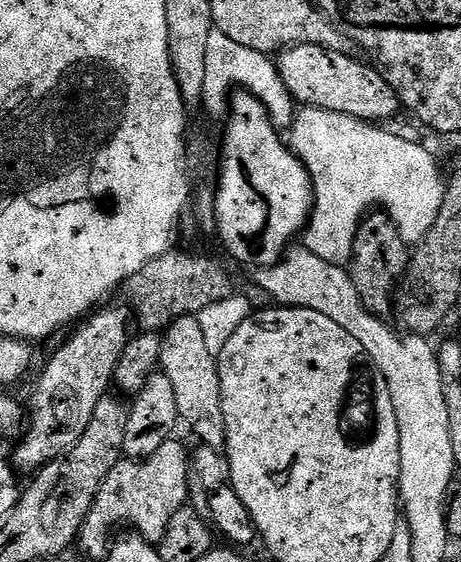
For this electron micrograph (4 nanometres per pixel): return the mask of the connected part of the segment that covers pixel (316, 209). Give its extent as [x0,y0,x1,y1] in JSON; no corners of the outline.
[289,106,445,266]

